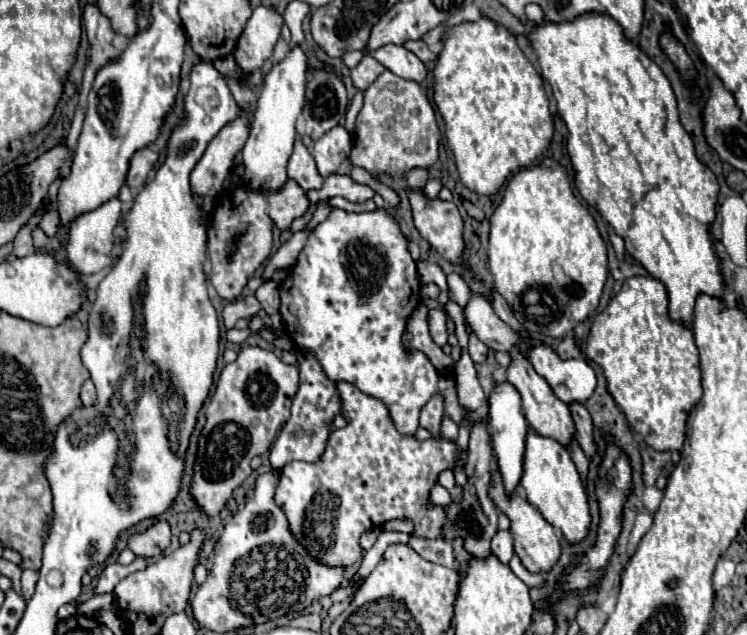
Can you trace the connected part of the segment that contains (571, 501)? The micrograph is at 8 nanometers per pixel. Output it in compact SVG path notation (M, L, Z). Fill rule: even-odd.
M531 429L527 433L527 447L525 447L525 463L523 463L523 477L521 487L525 489L525 497L531 505L539 509L539 513L563 533L569 545L577 545L587 539L591 531L591 511L589 501L583 489L583 481L567 453L557 441L539 437Z

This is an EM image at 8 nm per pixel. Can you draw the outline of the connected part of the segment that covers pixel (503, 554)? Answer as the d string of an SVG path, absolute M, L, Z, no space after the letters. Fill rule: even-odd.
M497 531L491 541L491 551L501 563L509 563L513 557L513 535L509 531Z

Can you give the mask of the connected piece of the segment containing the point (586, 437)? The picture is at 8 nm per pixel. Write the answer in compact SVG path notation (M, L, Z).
M579 403L569 405L569 409L571 409L571 415L575 419L575 427L577 427L577 443L581 445L583 453L589 459L593 459L593 455L597 453L597 443L595 443L595 437L593 437L593 419L587 413L587 409Z

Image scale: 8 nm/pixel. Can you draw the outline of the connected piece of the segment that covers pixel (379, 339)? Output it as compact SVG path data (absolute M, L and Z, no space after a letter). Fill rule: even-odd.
M333 209L329 217L309 235L307 245L299 253L297 265L279 287L281 317L289 339L293 339L297 347L311 351L329 379L349 381L359 391L379 397L389 407L389 415L399 433L415 435L419 423L417 409L421 409L433 393L441 393L445 397L445 415L449 415L455 423L465 417L465 411L457 403L455 379L437 375L437 369L423 353L407 353L403 349L401 337L409 315L421 301L421 283L415 261L407 249L407 239L389 213L383 209L373 213L345 213L341 209Z

